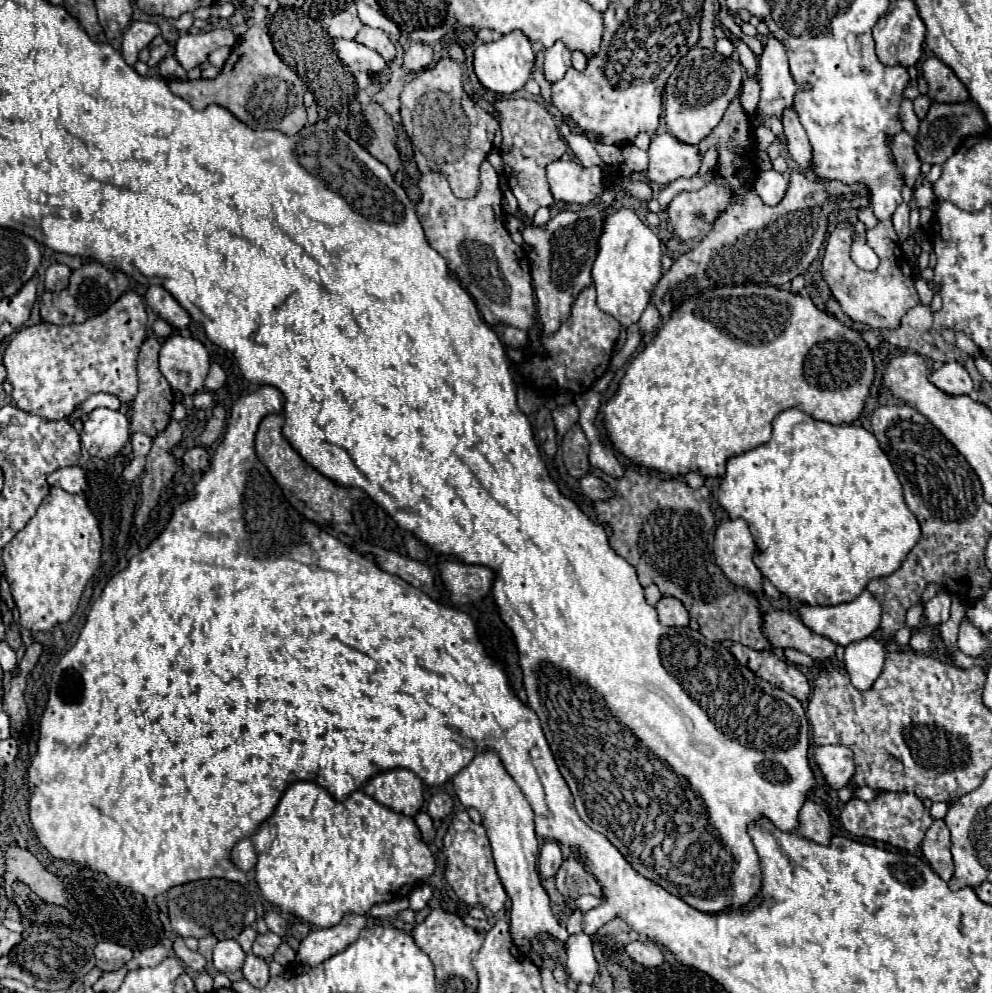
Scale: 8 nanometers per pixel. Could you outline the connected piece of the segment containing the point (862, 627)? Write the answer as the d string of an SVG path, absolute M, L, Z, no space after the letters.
M865 590L859 598L837 606L799 606L799 616L805 626L815 632L853 632L853 640L863 640L879 628L879 602Z

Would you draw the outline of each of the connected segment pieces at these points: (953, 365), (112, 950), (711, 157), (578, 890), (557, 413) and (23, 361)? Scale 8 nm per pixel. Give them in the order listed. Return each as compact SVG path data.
M947 362L939 370L933 370L931 382L939 390L943 390L947 394L953 394L953 396L971 394L973 392L971 376L967 374L967 370L959 362Z
M101 942L95 948L95 958L97 958L97 968L101 968L103 972L113 972L119 970L125 962L129 962L133 958L133 952L127 946Z
M709 148L709 150L705 152L705 156L703 156L701 174L705 174L707 170L711 170L713 166L717 166L717 158L719 158L719 154L717 154L717 148Z
M573 856L561 864L555 880L557 880L557 890L567 898L575 900L583 894L593 894L597 898L603 898L603 890L595 880L595 876Z
M567 404L567 406L561 406L561 408L553 410L551 416L553 416L553 422L555 422L555 428L557 428L559 438L563 438L563 434L565 434L573 424L577 424L577 420L579 420L579 410L577 410L575 404Z
M133 290L111 304L103 316L89 318L83 324L53 326L39 322L21 328L3 354L15 406L47 420L61 420L85 402L85 394L107 392L119 396L123 404L131 404L137 392L137 354L145 332L145 304Z

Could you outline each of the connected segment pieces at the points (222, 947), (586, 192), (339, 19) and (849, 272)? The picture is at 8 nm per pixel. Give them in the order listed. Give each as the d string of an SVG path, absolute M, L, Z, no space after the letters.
M221 940L213 950L213 964L223 974L233 974L241 970L245 962L245 952L237 940Z
M557 160L547 166L547 180L555 200L569 204L589 204L607 186L609 174L603 166L581 166L575 160Z
M345 10L345 12L339 12L331 18L331 26L329 26L327 32L333 38L353 38L359 32L361 26L363 26L361 20L355 14Z
M891 220L879 222L873 230L867 230L867 240L871 248L875 248L881 264L873 272L865 272L851 264L851 224L839 224L835 232L829 236L829 246L823 256L823 280L829 284L833 296L841 304L843 312L857 322L869 324L871 328L899 328L901 318L907 310L919 304L919 296L915 290L913 270L899 246L899 238L893 230Z

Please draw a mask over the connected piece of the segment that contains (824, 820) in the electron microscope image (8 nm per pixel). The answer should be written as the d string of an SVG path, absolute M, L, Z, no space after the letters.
M809 798L799 810L799 828L795 828L795 832L817 844L829 844L833 834L827 812Z

